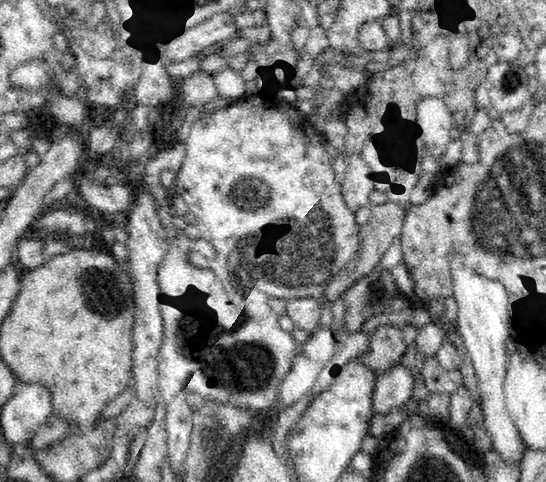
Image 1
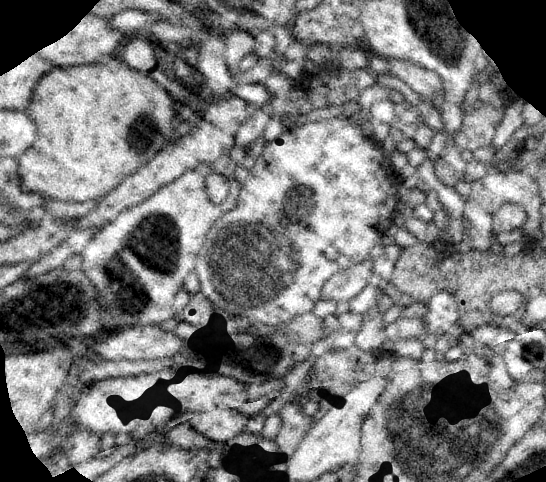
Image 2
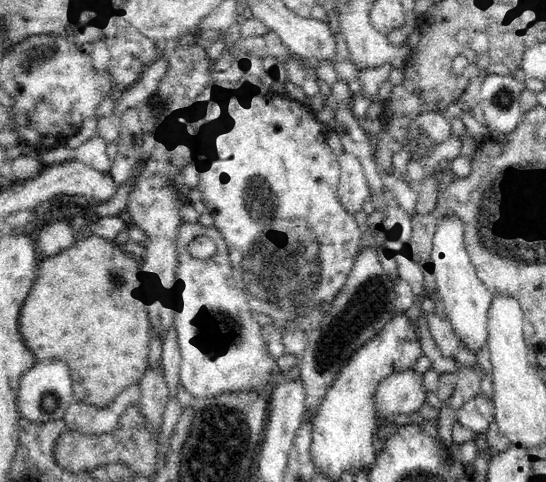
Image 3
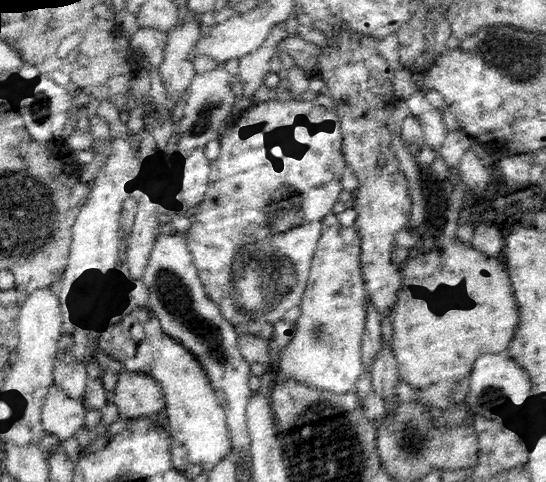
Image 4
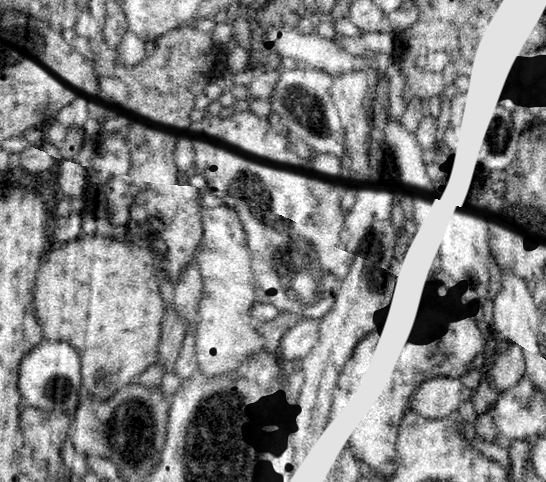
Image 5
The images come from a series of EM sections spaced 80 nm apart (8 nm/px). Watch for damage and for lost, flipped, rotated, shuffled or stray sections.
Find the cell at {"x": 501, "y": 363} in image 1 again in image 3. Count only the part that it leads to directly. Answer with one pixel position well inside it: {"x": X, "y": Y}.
{"x": 467, "y": 301}

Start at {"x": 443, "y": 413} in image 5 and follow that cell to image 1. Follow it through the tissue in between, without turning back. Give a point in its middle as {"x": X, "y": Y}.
{"x": 392, "y": 389}

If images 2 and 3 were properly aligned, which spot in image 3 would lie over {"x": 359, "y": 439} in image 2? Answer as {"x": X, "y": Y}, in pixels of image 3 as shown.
{"x": 483, "y": 289}

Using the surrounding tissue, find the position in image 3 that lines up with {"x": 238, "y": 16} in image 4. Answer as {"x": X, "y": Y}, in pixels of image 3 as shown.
{"x": 307, "y": 16}

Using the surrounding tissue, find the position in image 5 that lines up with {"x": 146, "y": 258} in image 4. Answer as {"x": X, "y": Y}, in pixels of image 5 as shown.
{"x": 387, "y": 234}

